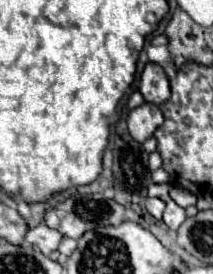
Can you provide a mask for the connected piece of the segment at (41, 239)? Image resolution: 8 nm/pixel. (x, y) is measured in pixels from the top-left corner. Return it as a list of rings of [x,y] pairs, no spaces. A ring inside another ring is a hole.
[[[46,224],[30,228],[28,234],[26,234],[28,244],[36,246],[38,250],[42,250],[42,254],[46,254],[46,256],[50,256],[58,248],[58,244],[62,242],[62,238],[64,236],[58,234],[58,230],[50,230]]]

